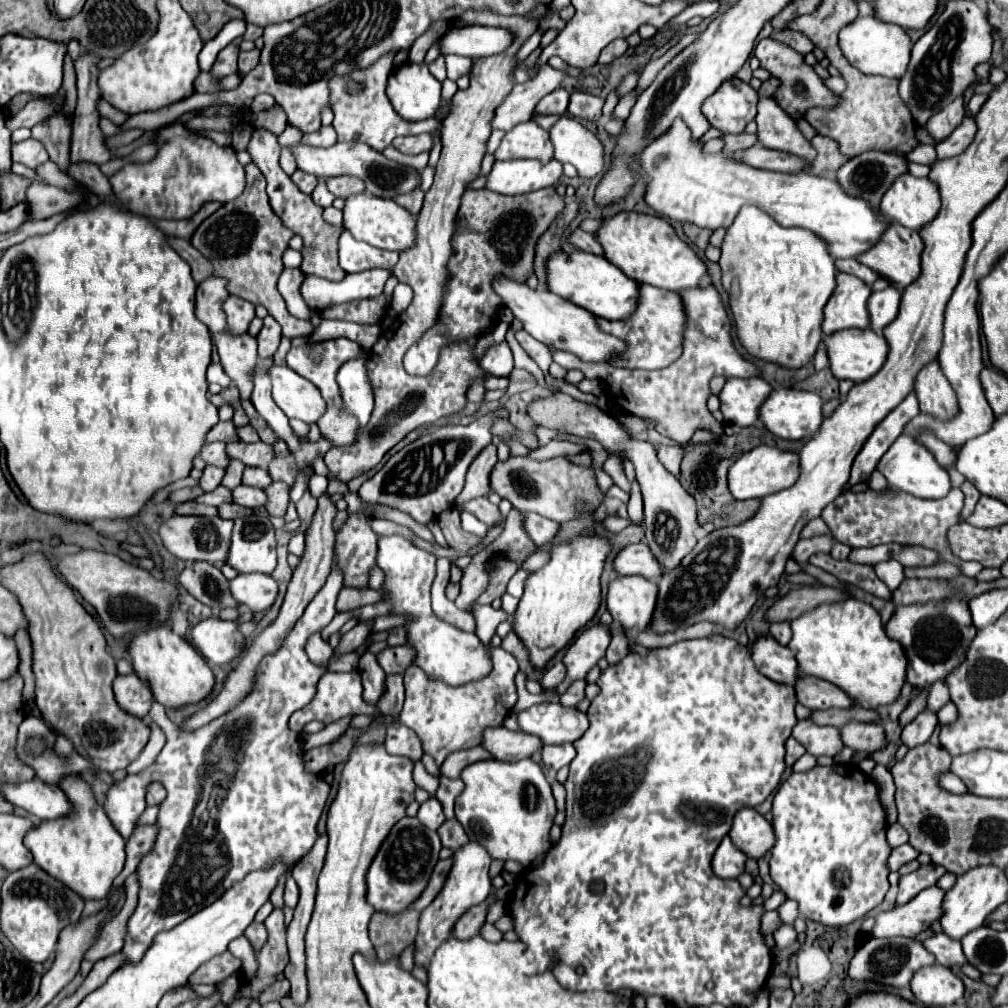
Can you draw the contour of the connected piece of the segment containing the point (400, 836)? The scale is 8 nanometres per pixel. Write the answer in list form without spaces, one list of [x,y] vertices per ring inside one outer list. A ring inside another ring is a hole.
[[[404,816],[402,820],[398,820],[394,824],[394,828],[390,830],[390,834],[386,836],[386,840],[382,842],[378,854],[374,856],[374,860],[368,868],[366,900],[378,912],[388,912],[388,914],[404,912],[408,908],[408,904],[412,904],[412,900],[416,896],[420,896],[420,890],[426,888],[428,876],[438,862],[440,848],[442,846],[440,846],[438,832],[420,824],[418,818]]]

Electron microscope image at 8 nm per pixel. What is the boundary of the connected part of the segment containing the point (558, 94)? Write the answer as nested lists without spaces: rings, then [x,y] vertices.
[[[556,88],[554,92],[546,94],[538,106],[536,106],[536,112],[540,114],[564,114],[566,108],[568,108],[568,100],[570,100],[570,92],[564,90],[564,88]]]

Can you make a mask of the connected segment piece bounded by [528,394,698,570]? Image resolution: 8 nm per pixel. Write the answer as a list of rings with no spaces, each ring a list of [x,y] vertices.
[[[556,394],[550,398],[534,400],[530,404],[528,412],[540,426],[546,426],[552,430],[560,428],[560,430],[566,430],[580,438],[598,440],[608,454],[630,458],[636,468],[636,480],[640,484],[642,498],[644,498],[644,516],[646,516],[644,528],[646,528],[648,546],[652,546],[654,556],[666,566],[666,570],[680,564],[680,560],[696,546],[696,536],[694,536],[694,532],[698,528],[696,502],[692,500],[692,496],[688,492],[684,492],[684,488],[680,486],[676,476],[664,468],[664,464],[656,456],[654,446],[646,440],[634,438],[628,432],[628,428],[622,422],[618,422],[612,414],[600,410],[598,406],[578,402],[566,394]]]

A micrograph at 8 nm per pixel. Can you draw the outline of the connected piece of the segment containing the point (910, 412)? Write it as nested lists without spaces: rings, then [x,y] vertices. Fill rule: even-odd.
[[[910,392],[910,396],[898,404],[870,434],[870,438],[866,440],[866,444],[862,446],[862,450],[858,452],[854,464],[852,464],[852,476],[848,482],[848,488],[858,484],[858,482],[866,482],[868,476],[876,470],[880,458],[886,454],[886,450],[890,448],[890,444],[902,434],[902,428],[908,420],[912,420],[912,416],[916,416],[916,412],[920,412],[918,408],[918,400],[916,394]]]

